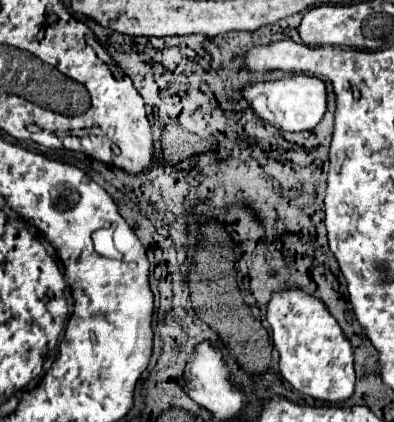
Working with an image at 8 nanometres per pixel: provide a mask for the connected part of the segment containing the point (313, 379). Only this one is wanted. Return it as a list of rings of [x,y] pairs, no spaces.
[[[298,289],[280,291],[272,295],[266,317],[272,327],[274,347],[280,353],[280,373],[294,389],[328,403],[346,401],[354,393],[352,345],[320,299]]]

